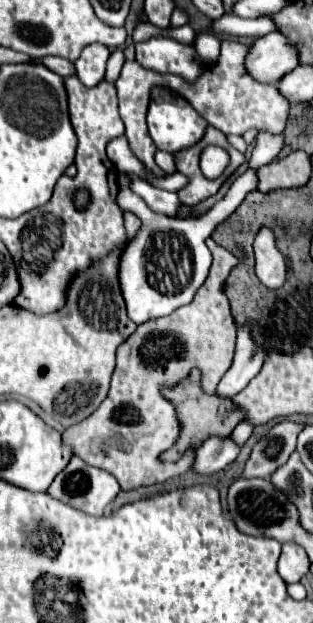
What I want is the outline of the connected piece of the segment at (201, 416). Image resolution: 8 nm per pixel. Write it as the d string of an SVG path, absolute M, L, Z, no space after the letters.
M191 370L191 374L181 380L177 386L167 386L167 388L161 388L161 392L165 394L165 398L169 398L175 406L175 412L177 412L177 420L181 422L181 434L177 436L177 442L173 448L165 450L165 454L161 454L161 460L163 462L177 462L187 450L191 448L199 448L205 440L213 438L213 436L219 436L219 438L227 438L233 428L243 420L241 412L235 410L231 398L219 398L219 396L209 396L201 390L199 386L199 370Z

